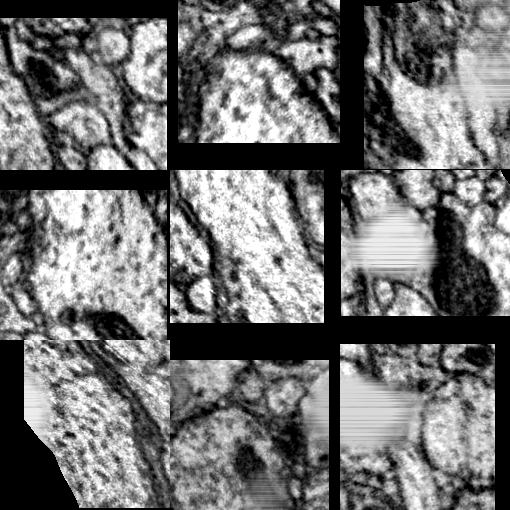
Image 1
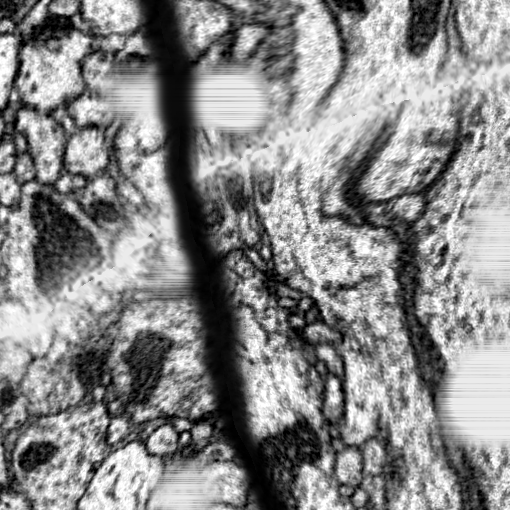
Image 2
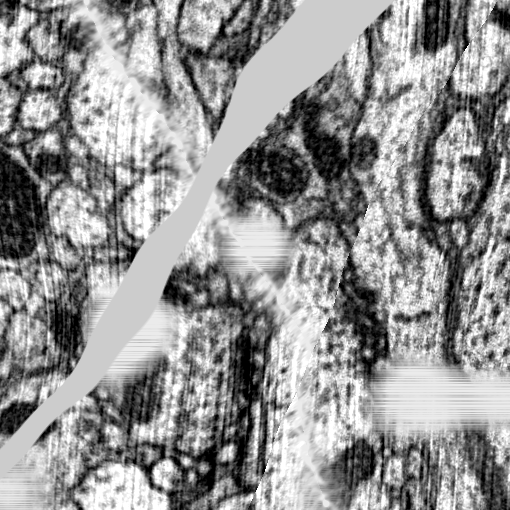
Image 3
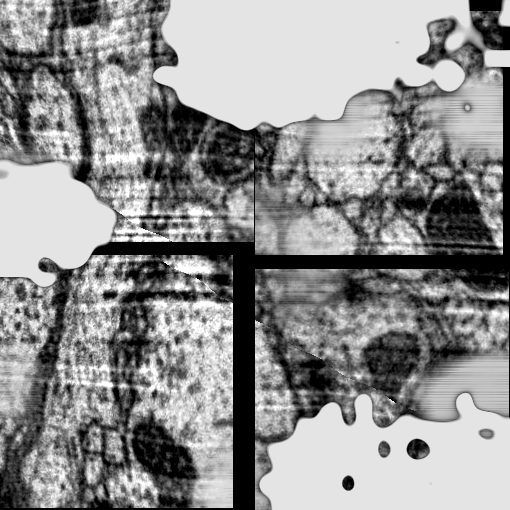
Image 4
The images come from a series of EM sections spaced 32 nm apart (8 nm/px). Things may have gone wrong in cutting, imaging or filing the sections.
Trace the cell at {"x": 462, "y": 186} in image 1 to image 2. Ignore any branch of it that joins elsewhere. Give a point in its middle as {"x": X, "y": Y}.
{"x": 6, "y": 188}

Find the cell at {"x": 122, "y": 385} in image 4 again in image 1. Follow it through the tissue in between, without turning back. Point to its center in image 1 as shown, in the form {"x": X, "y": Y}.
{"x": 28, "y": 307}

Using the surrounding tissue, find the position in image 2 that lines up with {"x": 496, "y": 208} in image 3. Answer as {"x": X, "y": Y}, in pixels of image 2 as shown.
{"x": 464, "y": 177}

